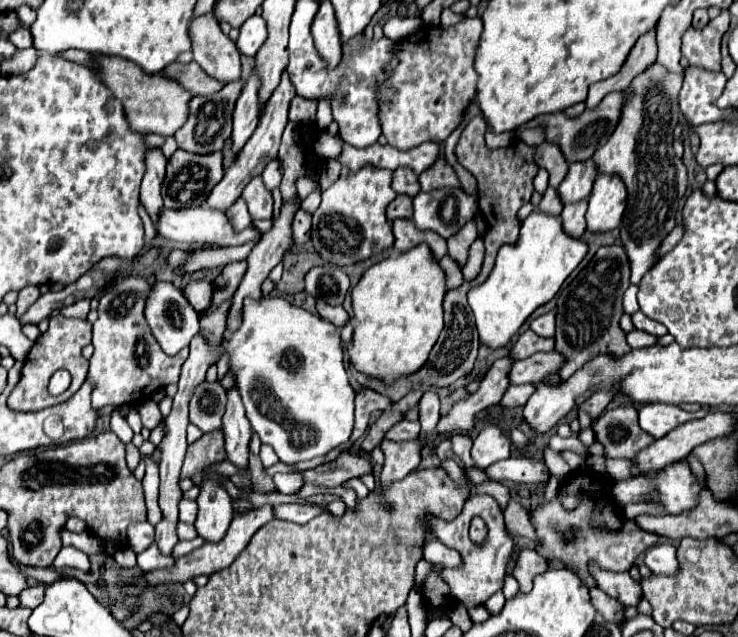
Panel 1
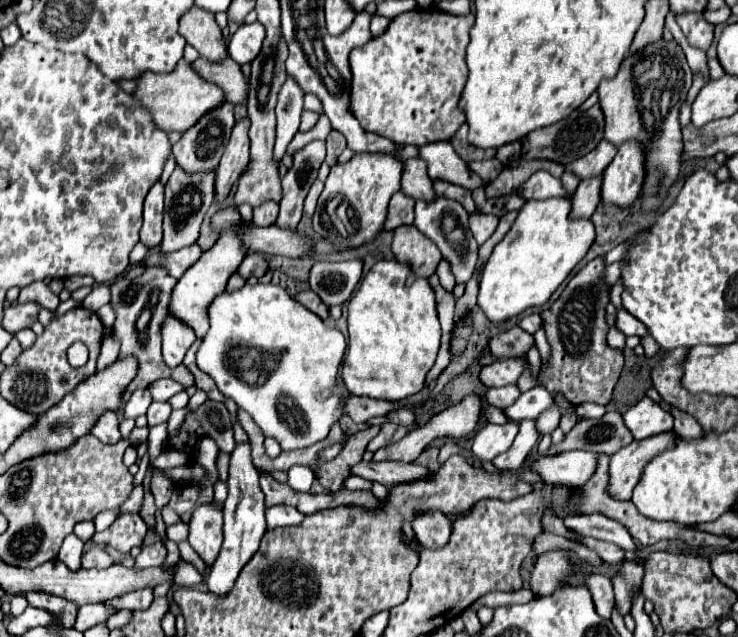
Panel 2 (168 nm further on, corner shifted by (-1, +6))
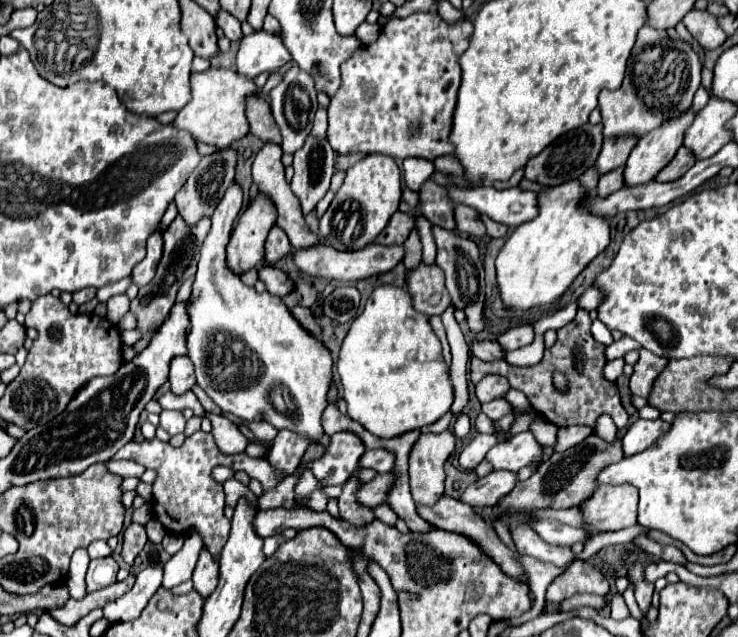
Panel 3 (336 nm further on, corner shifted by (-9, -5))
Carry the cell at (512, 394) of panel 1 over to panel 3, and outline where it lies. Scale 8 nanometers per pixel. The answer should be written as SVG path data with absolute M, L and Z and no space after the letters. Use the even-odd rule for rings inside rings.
M500 397L500 399L492 399L492 401L484 403L484 405L482 405L482 411L484 411L492 421L496 421L496 419L512 413L512 405L510 405L506 399Z

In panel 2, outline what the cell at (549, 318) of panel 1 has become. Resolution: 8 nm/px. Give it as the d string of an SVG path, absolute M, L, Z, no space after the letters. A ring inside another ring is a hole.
M530 314L530 316L524 316L518 326L524 328L526 332L534 334L534 332L538 332L542 328L542 318L540 318L540 314Z

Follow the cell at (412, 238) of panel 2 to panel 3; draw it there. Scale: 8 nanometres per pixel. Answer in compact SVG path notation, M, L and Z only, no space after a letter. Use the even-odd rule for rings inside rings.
M420 265L418 269L410 271L408 273L408 293L412 295L412 307L418 311L418 313L424 313L428 317L432 315L442 315L448 307L450 307L450 295L444 287L444 273L440 271L440 267L436 265Z

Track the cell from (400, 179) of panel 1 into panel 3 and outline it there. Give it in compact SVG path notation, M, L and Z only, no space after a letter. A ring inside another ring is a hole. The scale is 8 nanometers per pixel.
M428 179L420 191L420 201L422 201L422 215L436 227L454 231L454 207L456 203L448 197L448 191L440 185L436 185L432 179Z

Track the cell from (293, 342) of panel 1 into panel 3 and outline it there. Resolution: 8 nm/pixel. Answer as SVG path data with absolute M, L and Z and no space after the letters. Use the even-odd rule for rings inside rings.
M232 183L216 207L212 227L202 243L202 257L186 307L190 319L186 355L194 363L196 383L222 411L242 421L268 421L278 431L290 429L316 441L324 435L320 417L328 405L326 393L332 381L330 351L296 325L280 297L256 293L226 265L226 245L240 207L242 189Z

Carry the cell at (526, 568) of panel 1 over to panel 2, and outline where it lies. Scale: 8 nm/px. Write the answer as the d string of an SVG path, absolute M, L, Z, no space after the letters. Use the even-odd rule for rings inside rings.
M548 550L536 558L530 574L530 588L536 596L546 596L564 580L568 580L570 562L564 550Z

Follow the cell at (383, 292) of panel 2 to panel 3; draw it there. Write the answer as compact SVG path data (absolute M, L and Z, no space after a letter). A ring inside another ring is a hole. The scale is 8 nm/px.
M380 285L366 301L362 315L352 321L338 355L338 373L344 387L344 399L348 403L348 417L382 439L400 437L408 431L436 423L448 413L454 401L454 389L438 337L428 325L428 319L412 311L412 299L408 299L408 291L394 285Z

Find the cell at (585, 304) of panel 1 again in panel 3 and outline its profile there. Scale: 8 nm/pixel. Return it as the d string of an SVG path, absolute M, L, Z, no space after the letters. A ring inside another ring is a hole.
M578 311L576 319L572 323L568 323L566 327L562 327L558 331L558 339L556 343L544 351L544 357L538 365L532 367L512 367L506 361L480 361L476 357L470 359L470 379L472 383L478 383L482 377L486 375L502 375L508 381L512 381L512 389L522 391L530 405L550 423L562 427L562 425L588 425L588 427L596 427L596 421L600 415L610 415L614 425L618 429L628 425L628 413L624 411L622 403L620 403L620 395L614 383L608 383L602 377L602 369L606 365L604 359L604 345L596 343L592 339L590 333L590 317L588 311ZM560 369L570 383L570 389L566 393L558 393L552 385L552 373Z

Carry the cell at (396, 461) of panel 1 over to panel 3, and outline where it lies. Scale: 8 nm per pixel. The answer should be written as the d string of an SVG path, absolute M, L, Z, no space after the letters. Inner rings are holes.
M384 473L384 475L376 475L372 481L364 483L356 495L356 497L362 505L368 505L368 507L374 507L374 505L380 505L380 499L384 499L384 491L388 491L388 479L392 479L390 473Z

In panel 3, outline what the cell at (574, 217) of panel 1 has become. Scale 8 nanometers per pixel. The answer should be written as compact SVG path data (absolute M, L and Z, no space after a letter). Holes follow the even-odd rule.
M618 167L614 171L608 171L608 175L600 175L600 181L598 181L598 187L596 187L596 193L600 197L608 195L608 193L614 193L618 189L624 187L624 167Z

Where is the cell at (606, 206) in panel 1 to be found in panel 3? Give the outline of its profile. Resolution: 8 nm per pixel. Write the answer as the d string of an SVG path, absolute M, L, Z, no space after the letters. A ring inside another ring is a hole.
M688 109L686 113L664 121L660 127L652 129L648 135L642 135L638 139L636 147L632 149L626 161L626 185L642 185L652 181L656 171L660 171L672 161L672 157L682 145L684 131L690 127L694 115L696 113Z

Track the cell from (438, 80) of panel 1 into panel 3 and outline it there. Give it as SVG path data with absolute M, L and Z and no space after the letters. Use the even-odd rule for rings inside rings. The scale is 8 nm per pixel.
M412 13L404 19L392 19L382 29L374 43L364 45L342 63L342 83L328 105L326 139L338 155L348 153L384 153L394 159L422 157L434 161L442 155L452 155L448 143L452 127L452 111L456 107L456 91L460 87L460 65L456 59L468 49L472 23L460 19L446 23L438 13Z

